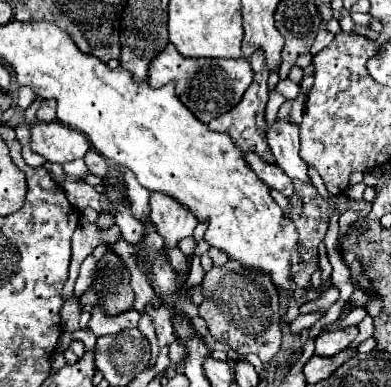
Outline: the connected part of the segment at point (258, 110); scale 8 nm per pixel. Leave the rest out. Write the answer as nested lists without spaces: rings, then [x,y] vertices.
[[[257,51],[251,59],[251,69],[253,69],[253,83],[249,85],[249,89],[243,93],[239,105],[235,105],[227,115],[221,115],[217,119],[213,119],[209,123],[209,127],[213,131],[219,131],[219,133],[227,133],[233,143],[241,149],[241,151],[253,151],[257,153],[263,161],[267,163],[275,163],[275,157],[273,153],[269,153],[269,147],[267,147],[267,121],[265,121],[265,103],[267,103],[267,79],[269,79],[269,69],[265,65],[265,57],[261,51]]]

